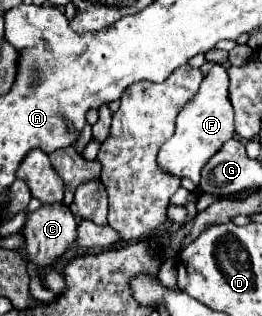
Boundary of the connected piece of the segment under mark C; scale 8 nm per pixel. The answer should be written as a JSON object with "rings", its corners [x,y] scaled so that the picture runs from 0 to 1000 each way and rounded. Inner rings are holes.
{"rings":[[[244,636],[183,642],[107,674],[84,718],[107,820],[145,845],[191,839],[282,769],[290,718],[298,699]]]}

